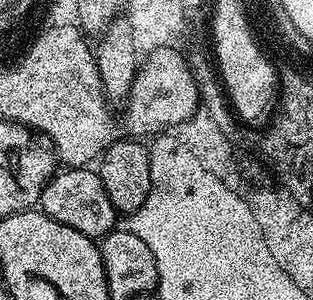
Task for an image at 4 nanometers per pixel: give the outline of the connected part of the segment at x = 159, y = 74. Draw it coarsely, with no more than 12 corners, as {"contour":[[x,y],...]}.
{"contour":[[156,52],[126,99],[128,136],[183,127],[200,105],[188,59]]}

